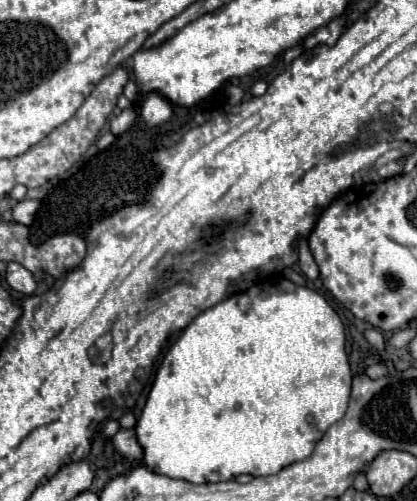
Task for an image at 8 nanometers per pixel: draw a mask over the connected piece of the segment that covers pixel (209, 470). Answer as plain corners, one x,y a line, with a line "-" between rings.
286,279
280,283
272,283
272,285
278,285
280,289
270,287
270,283
254,285
252,289
232,295
226,301
206,309
182,331
180,339
166,353
164,363
160,363
160,367
156,371
156,379
154,379
154,385
146,399
146,405
142,409
142,415
134,427
138,443
144,451
142,461
154,473
166,475
172,479
184,479
190,483
228,481
242,473
248,473
254,477
274,475
282,467
306,459
314,451
314,445
320,441
320,437
326,433
326,429
344,417
346,407
348,407
350,387
352,387
352,371
350,371
350,363
348,363
348,355
346,355
346,337
344,337
344,327
342,327
340,317
326,303
324,297
320,297
316,291
312,291
308,287
294,285
292,281
286,281

